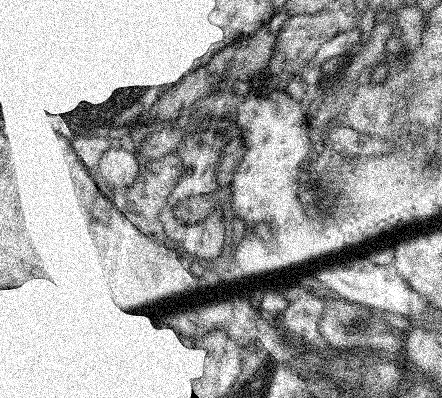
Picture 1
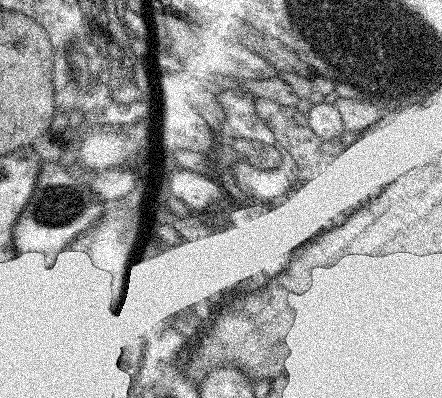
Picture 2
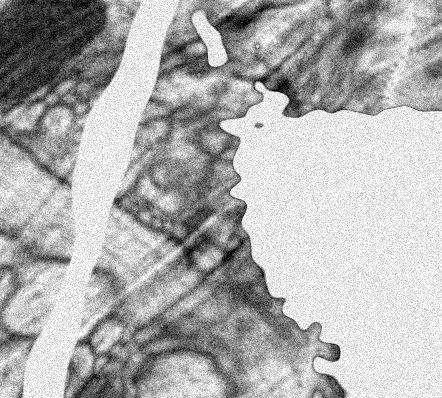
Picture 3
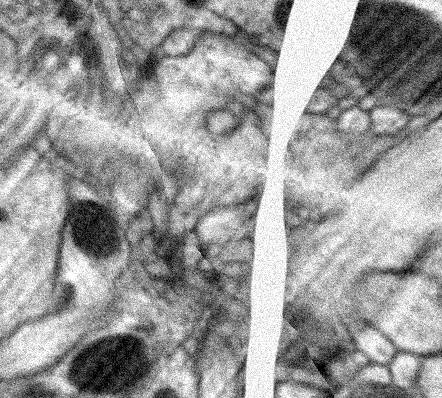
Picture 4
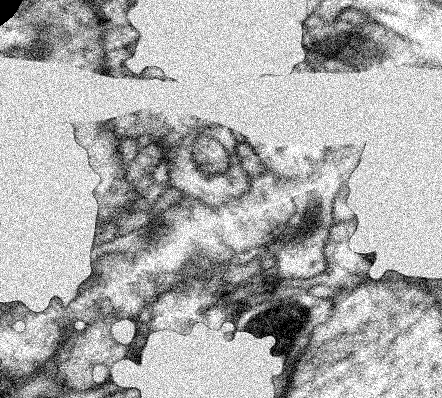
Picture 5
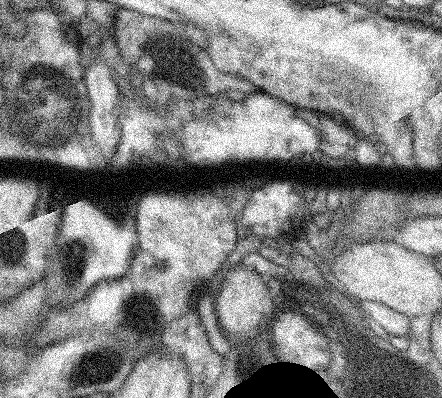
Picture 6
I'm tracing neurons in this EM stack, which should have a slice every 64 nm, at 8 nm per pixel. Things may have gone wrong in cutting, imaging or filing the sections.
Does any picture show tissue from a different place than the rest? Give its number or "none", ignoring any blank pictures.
none

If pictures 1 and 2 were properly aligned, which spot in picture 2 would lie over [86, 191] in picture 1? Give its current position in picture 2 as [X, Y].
[388, 202]

